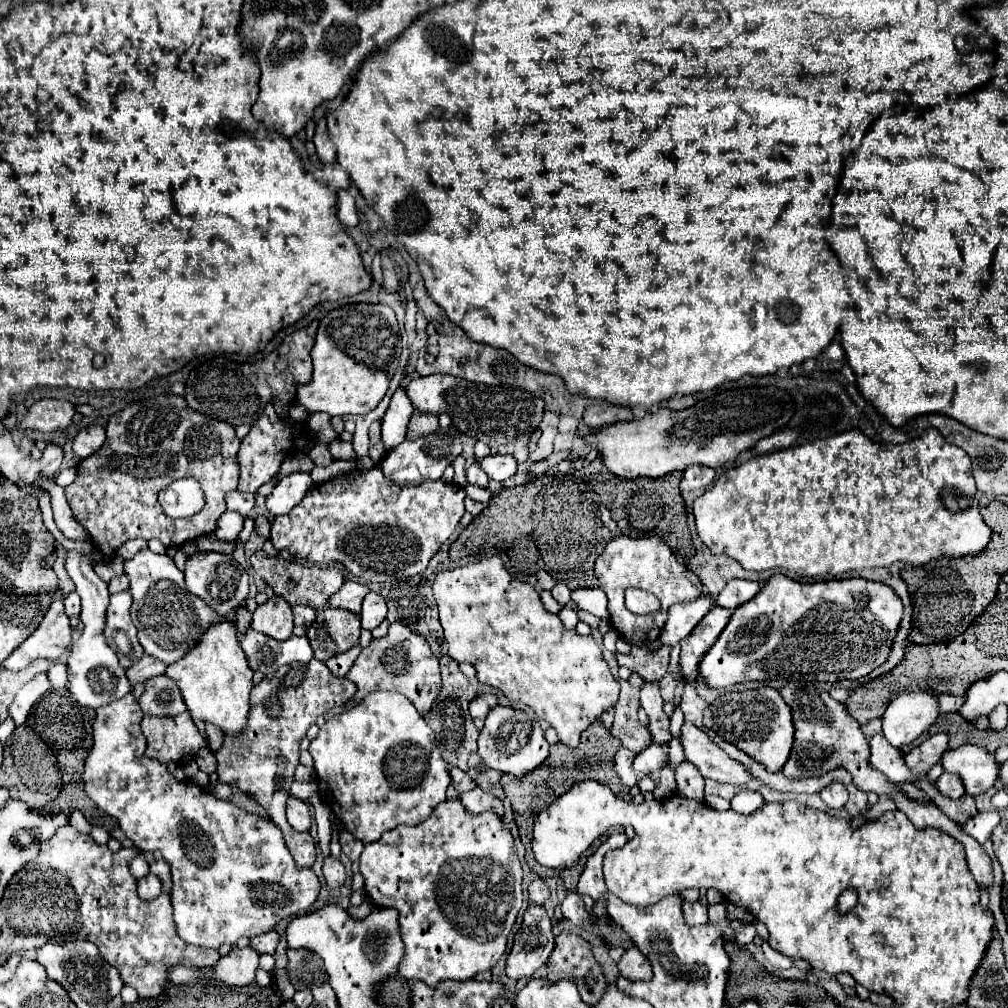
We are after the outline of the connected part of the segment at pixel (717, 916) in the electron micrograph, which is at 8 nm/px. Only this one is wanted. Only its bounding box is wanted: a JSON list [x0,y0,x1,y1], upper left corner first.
[708,903,726,923]

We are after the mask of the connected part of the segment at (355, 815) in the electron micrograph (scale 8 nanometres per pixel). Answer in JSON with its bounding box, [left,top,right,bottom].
[310,691,450,843]

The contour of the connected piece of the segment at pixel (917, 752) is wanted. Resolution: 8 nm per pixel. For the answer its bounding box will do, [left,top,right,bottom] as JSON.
[906,733,948,773]

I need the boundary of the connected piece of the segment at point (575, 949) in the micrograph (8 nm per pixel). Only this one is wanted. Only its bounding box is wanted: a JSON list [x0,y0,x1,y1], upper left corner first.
[548,931,606,1007]

